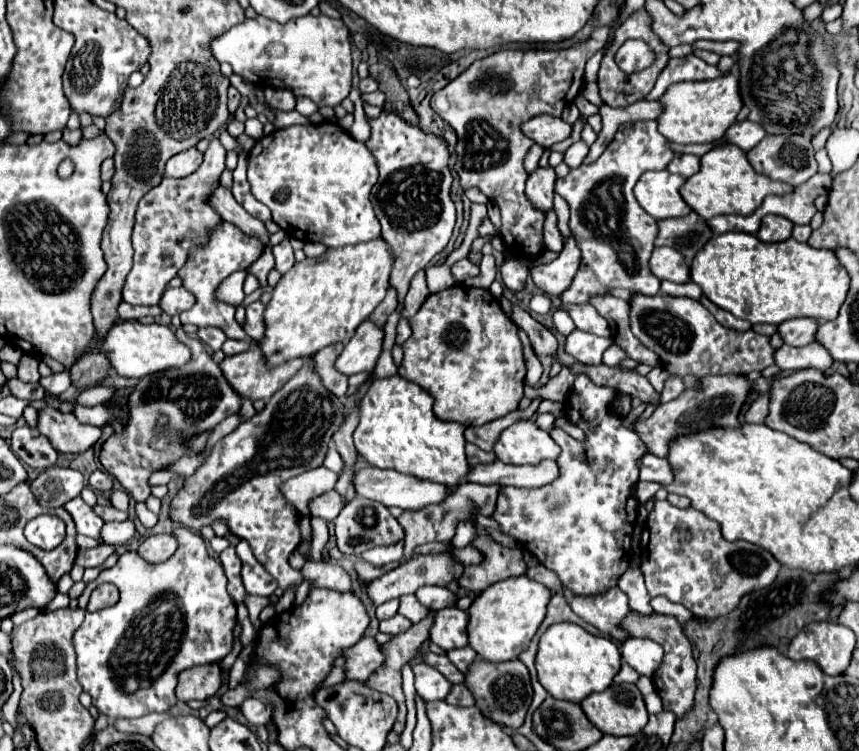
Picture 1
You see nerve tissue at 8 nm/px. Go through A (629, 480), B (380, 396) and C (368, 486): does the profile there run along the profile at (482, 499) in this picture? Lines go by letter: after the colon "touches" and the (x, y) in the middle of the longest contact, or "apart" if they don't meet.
A: touches (496, 501)
B: touches (458, 487)
C: touches (427, 504)

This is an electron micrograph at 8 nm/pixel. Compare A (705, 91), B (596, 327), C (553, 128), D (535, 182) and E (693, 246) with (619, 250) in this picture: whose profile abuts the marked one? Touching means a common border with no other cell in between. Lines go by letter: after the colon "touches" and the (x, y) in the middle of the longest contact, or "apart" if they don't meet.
A: touches (660, 132)
B: touches (578, 305)
C: apart
D: touches (553, 186)
E: touches (656, 233)

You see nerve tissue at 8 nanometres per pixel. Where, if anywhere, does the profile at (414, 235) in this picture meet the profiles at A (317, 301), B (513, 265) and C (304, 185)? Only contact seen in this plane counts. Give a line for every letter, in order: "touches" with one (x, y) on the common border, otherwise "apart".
A: touches (393, 255)
B: apart
C: touches (373, 186)

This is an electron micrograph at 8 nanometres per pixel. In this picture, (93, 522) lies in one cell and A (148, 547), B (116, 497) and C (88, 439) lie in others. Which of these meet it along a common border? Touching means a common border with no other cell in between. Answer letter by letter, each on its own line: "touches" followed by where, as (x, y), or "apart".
A: apart
B: apart
C: apart

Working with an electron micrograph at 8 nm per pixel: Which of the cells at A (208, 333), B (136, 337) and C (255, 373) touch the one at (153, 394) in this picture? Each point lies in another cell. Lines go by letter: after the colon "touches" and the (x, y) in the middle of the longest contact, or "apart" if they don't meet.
A: touches (203, 343)
B: touches (174, 367)
C: touches (229, 382)

